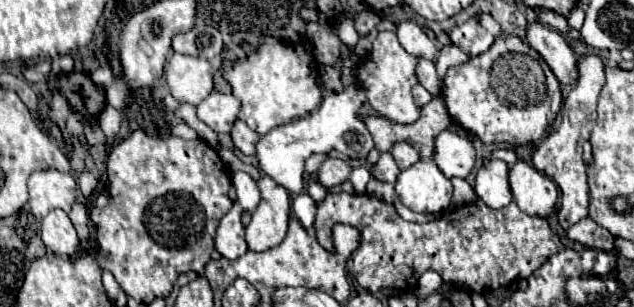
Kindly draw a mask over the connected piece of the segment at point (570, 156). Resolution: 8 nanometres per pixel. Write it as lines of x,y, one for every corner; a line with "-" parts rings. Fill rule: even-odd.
585,56
579,62
579,78
573,86
573,90
567,94
561,110
561,124
549,132
541,144
533,152
533,166
547,174
551,180
557,182
561,188
561,208
557,212
559,224
567,230
579,220
587,218
587,206
589,206
589,188
587,188
587,174
585,174
585,162
583,162
583,142
589,140
591,130
595,126
595,106
597,106
597,96
605,84
605,72
603,72
603,62
599,56

